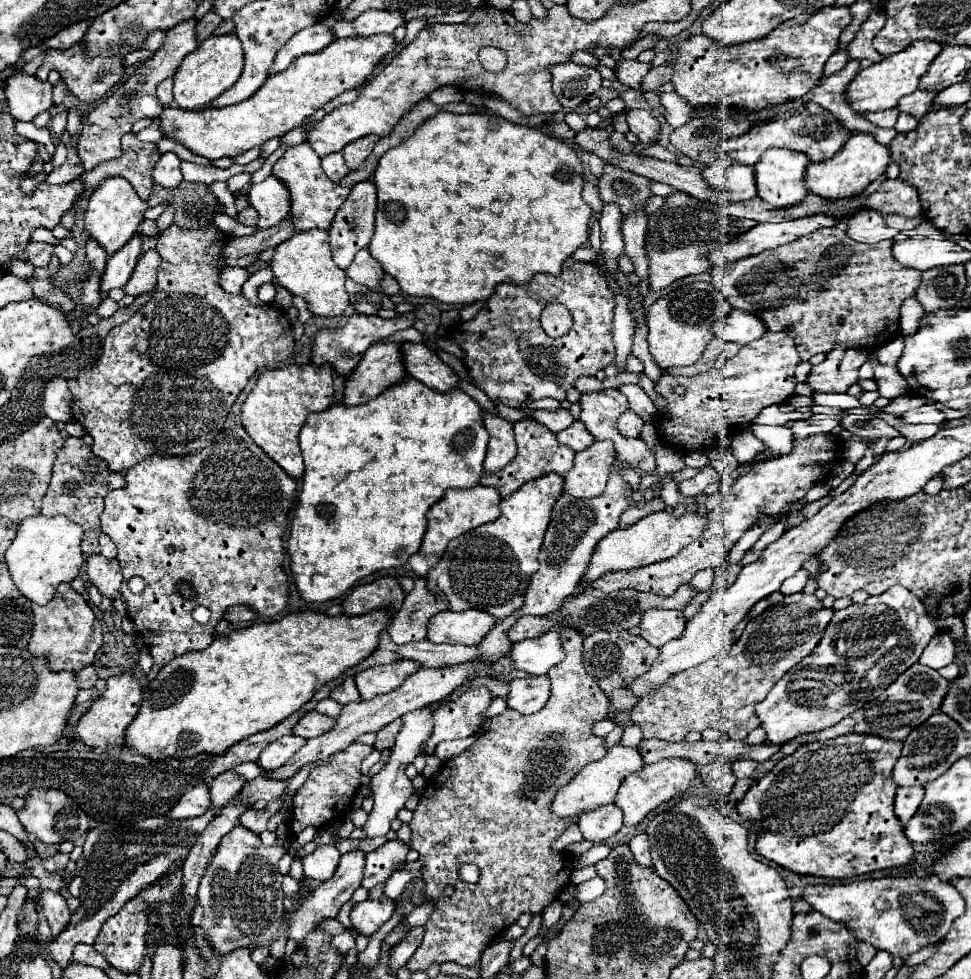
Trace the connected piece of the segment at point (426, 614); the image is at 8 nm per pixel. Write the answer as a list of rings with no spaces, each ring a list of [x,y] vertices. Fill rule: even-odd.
[[[418,579],[414,589],[406,595],[402,609],[396,613],[388,627],[388,635],[396,645],[406,645],[426,639],[426,625],[430,617],[448,609],[446,599],[434,599],[426,591],[426,581]]]

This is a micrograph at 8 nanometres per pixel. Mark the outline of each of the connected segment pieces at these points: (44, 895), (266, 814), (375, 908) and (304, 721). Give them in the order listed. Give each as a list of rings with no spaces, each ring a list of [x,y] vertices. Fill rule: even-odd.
[[[46,889],[46,891],[38,893],[34,897],[34,901],[42,909],[42,913],[46,915],[46,919],[50,923],[50,929],[52,929],[52,935],[58,935],[58,929],[62,929],[66,925],[66,919],[70,919],[66,899],[60,893],[56,893],[52,889]]]
[[[277,799],[269,802],[266,805],[266,809],[262,809],[262,811],[248,809],[248,811],[246,811],[246,815],[242,815],[240,823],[242,823],[244,827],[250,827],[250,831],[254,831],[254,833],[258,833],[258,835],[260,835],[260,833],[266,829],[268,819],[270,819],[270,817],[276,813],[281,806],[282,799]]]
[[[382,895],[380,899],[366,899],[352,909],[352,925],[358,929],[362,935],[372,935],[378,931],[394,913],[396,905],[392,899]]]
[[[308,711],[292,727],[292,733],[300,735],[300,737],[306,737],[306,739],[312,739],[312,737],[318,737],[318,735],[326,733],[332,725],[334,725],[334,719],[330,719],[326,715],[320,715],[318,711]]]

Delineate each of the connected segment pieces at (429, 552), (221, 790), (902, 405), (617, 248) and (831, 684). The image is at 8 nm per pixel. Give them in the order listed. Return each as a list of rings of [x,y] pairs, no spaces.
[[[476,485],[472,489],[446,489],[442,499],[436,501],[428,511],[428,529],[422,539],[420,551],[408,559],[408,565],[412,567],[412,571],[418,577],[424,577],[426,571],[442,557],[450,539],[454,539],[470,529],[476,529],[480,525],[486,525],[490,521],[496,521],[500,517],[498,505],[500,505],[500,495],[498,495],[498,491],[494,491],[494,487]]]
[[[226,771],[222,775],[218,775],[212,783],[210,783],[210,799],[212,799],[212,805],[218,809],[222,807],[222,803],[226,803],[226,799],[230,799],[230,795],[236,795],[242,787],[244,787],[246,779],[232,773],[232,771]]]
[[[906,393],[906,395],[898,397],[898,399],[892,399],[892,403],[889,403],[889,405],[880,410],[891,413],[892,415],[902,415],[902,413],[912,411],[912,409],[918,409],[918,407],[922,407],[922,405],[926,405],[926,403],[928,403],[928,399],[922,399],[920,395],[910,395],[910,393]]]
[[[604,205],[602,215],[598,219],[600,223],[600,239],[602,239],[602,257],[604,257],[604,267],[606,271],[610,271],[612,277],[616,277],[618,271],[618,259],[624,253],[624,239],[622,239],[622,231],[620,231],[620,219],[622,213],[618,209],[618,205]]]
[[[894,585],[886,593],[868,597],[866,603],[852,603],[846,609],[834,611],[822,641],[812,649],[808,657],[804,657],[796,667],[792,667],[766,695],[762,703],[756,707],[756,715],[762,721],[768,743],[786,743],[798,733],[820,731],[830,725],[836,725],[840,719],[864,707],[866,701],[876,699],[898,675],[902,675],[908,667],[912,667],[926,643],[938,633],[934,619],[926,605],[908,589]]]

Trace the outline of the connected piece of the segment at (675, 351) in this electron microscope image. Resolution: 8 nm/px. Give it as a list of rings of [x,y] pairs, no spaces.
[[[706,281],[698,283],[688,283],[682,285],[668,295],[660,297],[650,309],[648,309],[648,343],[650,343],[650,353],[660,369],[668,367],[682,367],[682,365],[694,365],[706,345],[714,339],[712,327],[714,321],[722,319],[732,311],[730,303],[722,297],[722,293]]]

